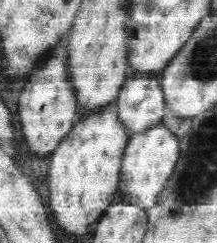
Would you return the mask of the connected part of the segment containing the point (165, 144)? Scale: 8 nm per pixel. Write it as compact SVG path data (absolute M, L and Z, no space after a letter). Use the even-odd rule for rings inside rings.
M164 123L133 132L122 159L118 189L131 198L131 203L144 205L147 209L153 207L174 172L179 156L180 137Z

